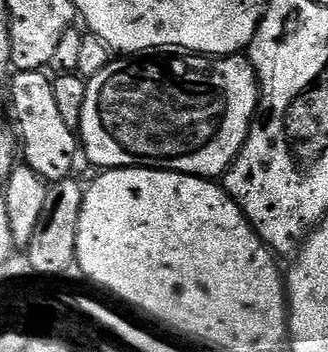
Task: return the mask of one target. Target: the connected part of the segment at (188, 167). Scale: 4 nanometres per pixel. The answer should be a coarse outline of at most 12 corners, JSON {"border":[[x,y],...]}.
{"border":[[162,50],[86,80],[98,170],[218,178],[258,110],[245,55]]}

